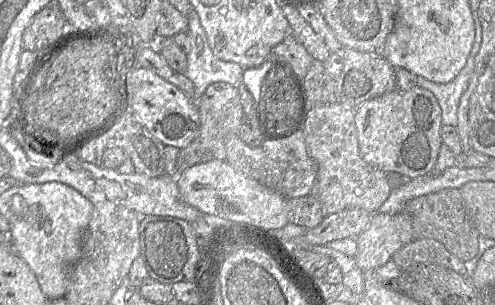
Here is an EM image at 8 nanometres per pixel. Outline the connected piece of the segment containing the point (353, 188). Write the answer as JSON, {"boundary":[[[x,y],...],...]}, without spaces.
{"boundary":[[[342,103],[313,106],[302,130],[307,151],[318,164],[310,195],[321,204],[323,216],[347,208],[361,208],[372,214],[378,212],[392,188],[387,173],[368,164],[360,156],[355,110]]]}

